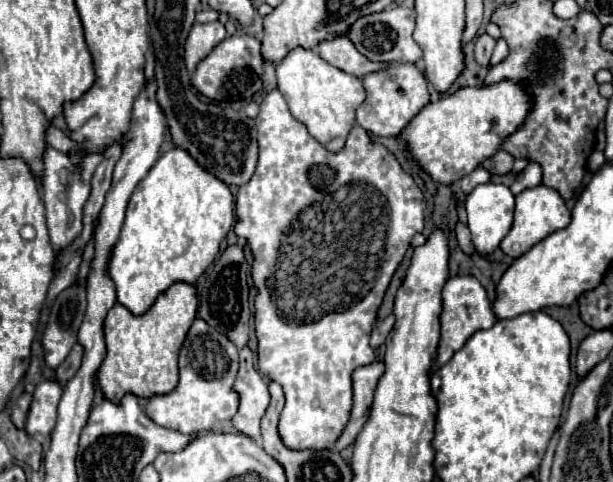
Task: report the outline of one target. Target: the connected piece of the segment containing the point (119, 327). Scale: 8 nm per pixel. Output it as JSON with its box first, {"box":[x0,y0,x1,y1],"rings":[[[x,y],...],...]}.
{"box":[97,282,197,402],"rings":[[[175,282],[157,296],[153,306],[141,316],[131,314],[123,304],[115,304],[105,318],[107,358],[97,372],[105,398],[119,402],[127,392],[139,398],[169,394],[177,386],[177,358],[183,340],[197,316],[195,284]]]}

